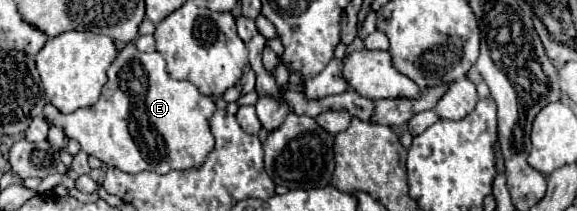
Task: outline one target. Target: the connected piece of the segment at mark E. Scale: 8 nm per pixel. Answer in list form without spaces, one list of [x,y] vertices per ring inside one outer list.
[[[133,42],[119,50],[107,76],[109,82],[101,90],[97,104],[71,114],[61,114],[53,110],[53,104],[45,104],[45,120],[63,128],[65,136],[77,140],[83,152],[123,172],[153,170],[167,174],[169,170],[187,170],[203,164],[215,144],[209,128],[209,118],[217,110],[213,98],[203,96],[187,80],[173,80],[159,52],[139,52]]]

